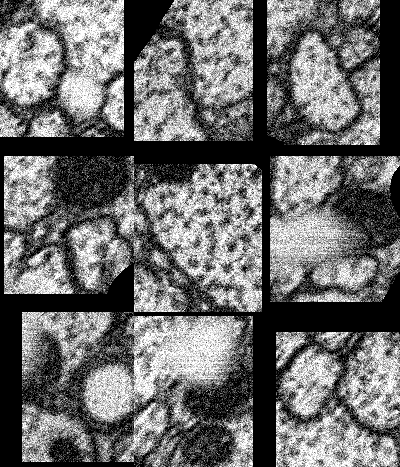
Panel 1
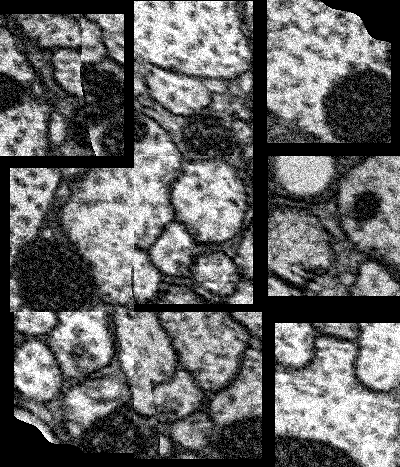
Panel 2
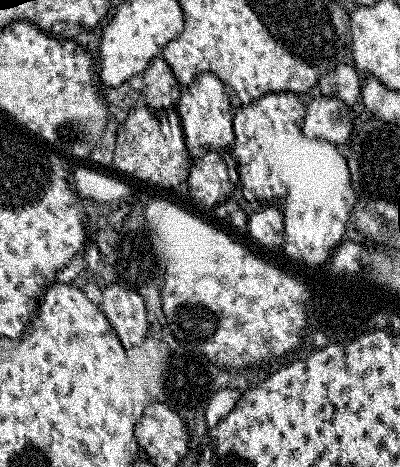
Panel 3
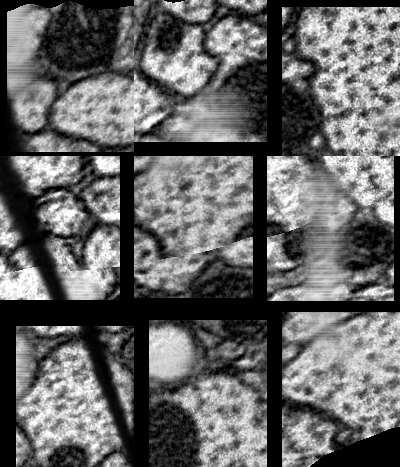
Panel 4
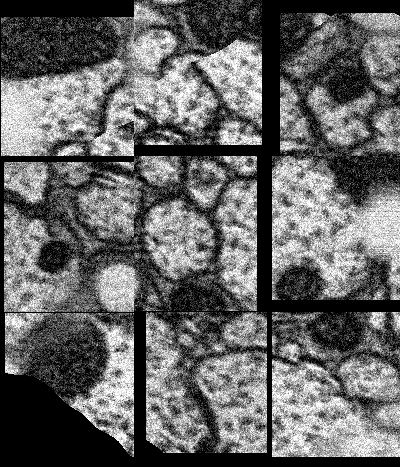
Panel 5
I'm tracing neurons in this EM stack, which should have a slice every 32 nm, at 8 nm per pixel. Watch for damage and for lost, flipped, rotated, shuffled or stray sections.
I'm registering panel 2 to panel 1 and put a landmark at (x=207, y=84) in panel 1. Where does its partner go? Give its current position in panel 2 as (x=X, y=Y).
(x=234, y=51)

